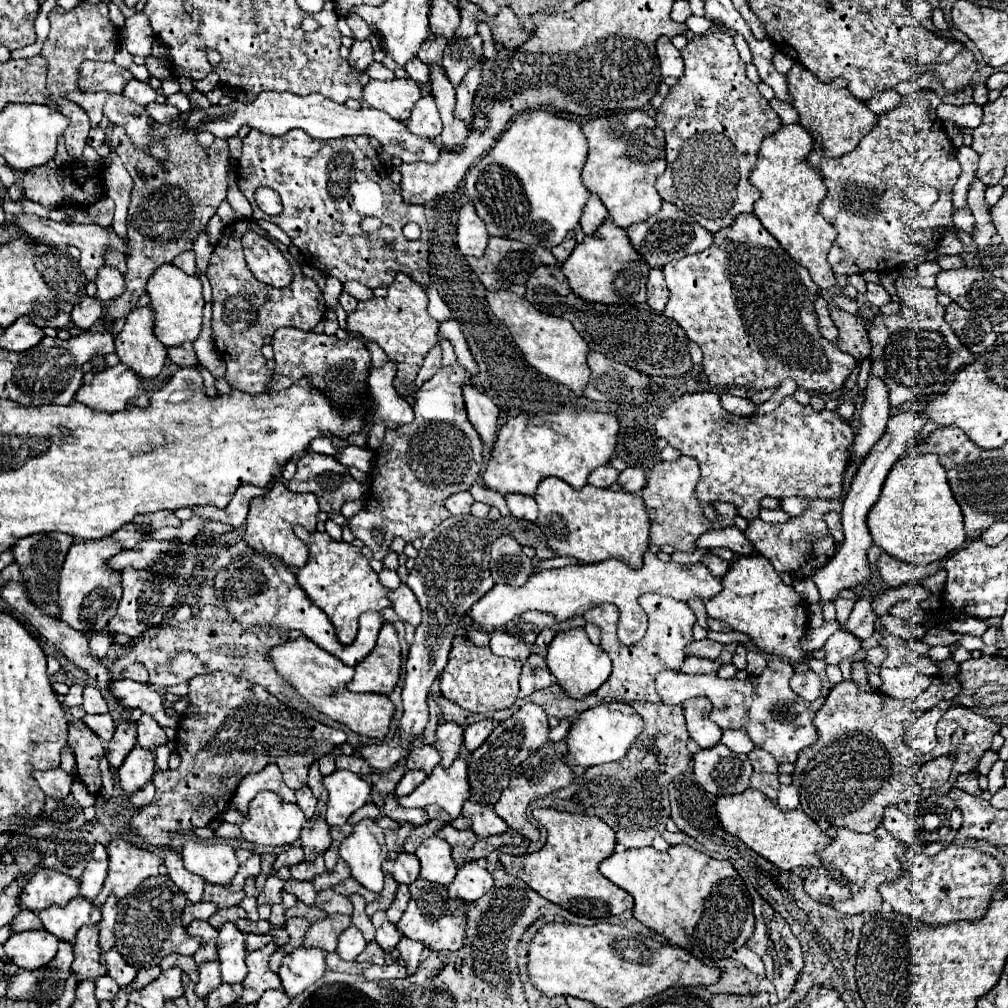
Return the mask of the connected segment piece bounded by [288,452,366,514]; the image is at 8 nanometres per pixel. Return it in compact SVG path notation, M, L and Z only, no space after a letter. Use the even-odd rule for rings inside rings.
M308 452L308 456L302 456L298 460L296 474L288 482L288 488L292 492L312 492L318 498L320 510L326 512L326 514L340 512L340 508L342 508L344 502L352 502L352 500L358 500L358 498L364 498L366 496L366 488L348 474L348 468L346 466L342 466L332 456L316 454L316 452Z

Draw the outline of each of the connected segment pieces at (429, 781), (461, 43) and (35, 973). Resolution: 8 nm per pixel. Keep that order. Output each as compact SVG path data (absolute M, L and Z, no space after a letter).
M460 752L450 768L436 766L412 794L400 798L400 804L404 808L426 808L428 804L438 804L450 814L450 818L458 818L462 804L470 798L468 760L470 752Z
M470 36L470 38L450 38L448 48L444 48L442 66L446 70L448 80L456 88L464 74L482 58L482 38Z
M60 940L58 954L50 964L40 970L18 970L8 984L8 998L20 1000L38 1000L42 1006L58 1000L64 992L64 984L72 974L74 948L72 942Z

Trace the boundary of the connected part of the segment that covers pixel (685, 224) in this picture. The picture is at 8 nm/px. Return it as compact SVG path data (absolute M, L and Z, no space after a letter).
M664 202L660 212L652 214L648 220L632 224L628 228L628 236L632 240L632 246L640 252L640 256L648 262L650 268L662 268L664 264L680 256L702 252L712 244L712 234L706 228L702 228L690 214L686 214L684 210L670 202Z

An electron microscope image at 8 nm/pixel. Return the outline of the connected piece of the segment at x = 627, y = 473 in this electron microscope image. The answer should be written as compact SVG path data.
M632 466L632 468L626 468L624 472L620 472L618 482L620 482L620 486L626 492L636 492L638 494L644 488L644 484L646 484L646 476L644 476L644 470L642 468Z

